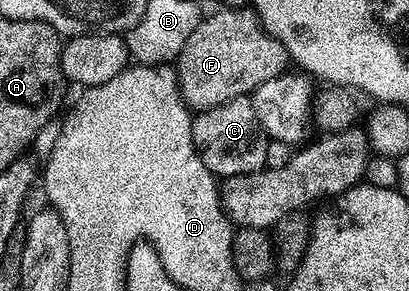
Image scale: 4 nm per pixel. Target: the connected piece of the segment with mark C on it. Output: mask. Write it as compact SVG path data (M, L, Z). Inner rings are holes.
M249 97L232 99L209 111L200 112L193 120L193 140L203 165L207 165L209 172L218 177L246 175L262 170L271 146L253 108L253 100Z

